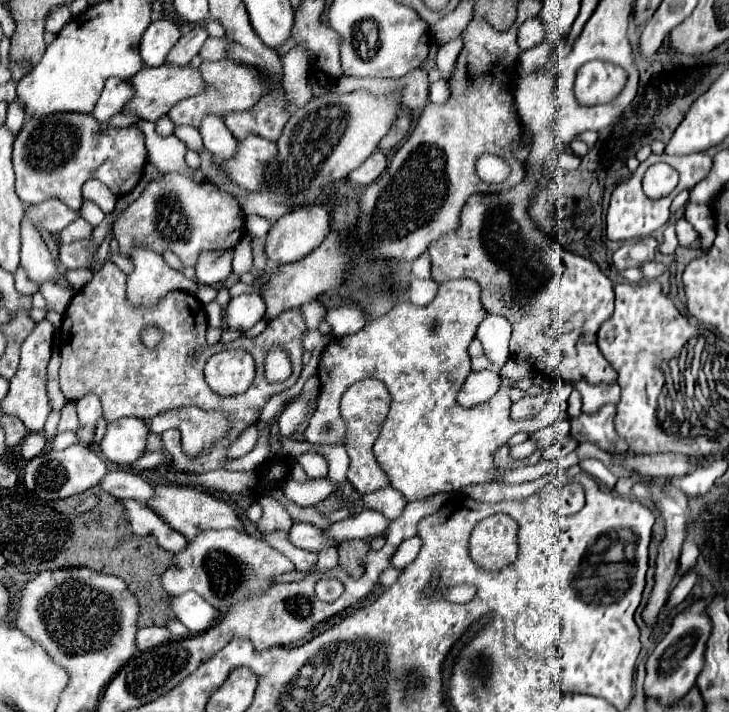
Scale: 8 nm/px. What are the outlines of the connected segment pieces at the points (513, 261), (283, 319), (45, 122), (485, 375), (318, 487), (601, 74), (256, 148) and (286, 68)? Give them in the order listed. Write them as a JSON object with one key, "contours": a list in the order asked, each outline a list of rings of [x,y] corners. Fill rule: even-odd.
{"contours":[[[[525,179],[505,193],[489,197],[471,197],[469,205],[465,205],[465,209],[461,211],[461,229],[457,229],[457,233],[449,233],[449,237],[441,237],[441,241],[435,241],[429,247],[429,257],[433,263],[431,277],[437,283],[465,277],[481,285],[481,303],[485,311],[507,317],[513,327],[509,343],[510,357],[525,359],[533,365],[535,371],[553,375],[567,383],[587,381],[589,385],[611,385],[617,381],[617,373],[597,347],[597,331],[601,323],[613,315],[613,285],[593,261],[565,251],[561,245],[557,245],[557,241],[549,241],[549,237],[545,237],[529,221],[527,205],[535,187],[535,183]],[[517,287],[525,289],[521,309],[507,307],[501,299],[503,289]]],[[[107,261],[93,279],[71,299],[65,321],[61,325],[63,345],[61,345],[61,369],[59,369],[59,383],[65,399],[75,401],[87,393],[95,393],[101,399],[103,415],[107,423],[115,423],[121,417],[143,417],[151,419],[155,415],[195,405],[201,409],[215,409],[225,411],[233,419],[233,429],[239,435],[255,425],[259,420],[260,411],[274,394],[293,386],[299,379],[303,363],[301,357],[305,349],[301,337],[307,333],[305,317],[301,309],[289,309],[269,321],[267,329],[259,337],[239,337],[231,343],[207,345],[207,315],[205,305],[195,297],[187,295],[187,291],[175,291],[157,305],[157,309],[149,309],[141,313],[141,309],[127,307],[125,295],[125,277],[123,271],[113,263]],[[145,327],[157,327],[161,331],[161,341],[155,347],[147,347],[141,341],[141,333]],[[265,345],[285,345],[289,355],[293,357],[293,377],[285,381],[285,385],[269,385],[263,379],[263,353]],[[225,347],[241,347],[249,351],[255,359],[255,381],[247,393],[237,397],[221,397],[209,389],[203,379],[203,365],[205,361]],[[199,349],[199,355],[189,361],[187,353]],[[209,353],[209,355],[207,355]]],[[[51,113],[47,117],[31,117],[23,123],[13,145],[13,169],[17,175],[15,191],[23,203],[41,203],[57,197],[69,209],[81,207],[81,185],[95,177],[109,185],[115,197],[123,197],[139,183],[147,163],[145,135],[137,125],[101,129],[93,115],[85,113]],[[103,133],[109,138],[104,138]],[[63,141],[63,145],[61,145]],[[125,155],[125,171],[123,171]]],[[[485,369],[485,371],[471,371],[465,379],[457,401],[461,407],[475,407],[489,401],[501,387],[499,373]]],[[[291,477],[285,481],[283,491],[289,501],[293,501],[299,507],[315,507],[319,501],[331,495],[335,483],[327,477],[323,479],[311,479],[307,483],[297,483]]],[[[591,61],[579,67],[573,93],[577,103],[581,105],[597,105],[597,103],[609,103],[617,97],[617,93],[623,89],[625,79],[617,79],[617,71],[613,75],[611,63]]],[[[247,135],[243,141],[239,141],[235,155],[221,161],[221,169],[239,187],[247,191],[261,189],[263,169],[269,157],[273,157],[273,153],[277,153],[277,147],[271,141],[259,135]]],[[[293,49],[283,61],[283,85],[293,107],[301,107],[311,99],[311,81],[307,75],[307,61],[303,49]]]]}

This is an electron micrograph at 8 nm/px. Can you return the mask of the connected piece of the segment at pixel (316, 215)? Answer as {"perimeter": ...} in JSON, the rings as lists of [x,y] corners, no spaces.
{"perimeter":[[[309,205],[309,207],[301,207],[297,211],[287,213],[285,217],[281,217],[281,221],[277,221],[267,239],[265,239],[265,253],[271,265],[283,265],[289,261],[299,261],[301,257],[305,257],[307,253],[311,253],[317,245],[321,245],[321,241],[329,235],[331,231],[331,211],[327,205]]]}

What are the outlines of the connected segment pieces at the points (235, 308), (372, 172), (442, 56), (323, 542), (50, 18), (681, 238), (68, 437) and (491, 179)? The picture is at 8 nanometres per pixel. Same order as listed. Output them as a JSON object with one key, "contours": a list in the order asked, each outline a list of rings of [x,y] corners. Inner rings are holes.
{"contours":[[[[243,293],[239,297],[233,297],[227,305],[227,323],[229,329],[247,331],[257,321],[261,321],[265,315],[265,303],[259,293]]],[[[375,151],[361,167],[357,167],[353,173],[349,173],[349,181],[355,185],[371,185],[387,167],[387,157],[381,151]]],[[[457,37],[457,39],[449,41],[449,43],[445,43],[445,45],[439,49],[439,53],[437,53],[437,67],[439,67],[443,79],[449,77],[449,73],[451,73],[451,69],[453,69],[453,65],[455,65],[455,59],[459,57],[461,49],[463,49],[463,39],[461,39],[461,37]]],[[[293,523],[291,531],[289,531],[289,541],[299,547],[299,549],[307,549],[307,551],[323,551],[327,547],[337,547],[335,541],[327,541],[321,533],[319,527],[311,525],[311,523]]],[[[59,5],[59,7],[51,9],[51,13],[47,15],[47,19],[45,19],[45,29],[47,29],[49,33],[57,35],[57,33],[65,27],[65,23],[69,23],[69,21],[71,21],[71,11],[69,11],[69,7],[67,7],[67,5]]],[[[679,219],[676,222],[676,235],[680,246],[691,245],[699,241],[699,233],[685,219]]],[[[67,431],[67,433],[59,433],[59,435],[53,439],[53,447],[55,447],[55,449],[65,449],[65,447],[73,445],[75,441],[77,441],[75,433],[71,433],[71,431]]],[[[481,155],[475,169],[485,183],[501,183],[511,175],[511,169],[505,169],[505,163],[497,155]]]]}

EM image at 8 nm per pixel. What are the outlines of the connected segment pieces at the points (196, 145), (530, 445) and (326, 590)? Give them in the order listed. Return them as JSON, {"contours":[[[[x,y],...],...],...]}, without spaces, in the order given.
{"contours":[[[[179,125],[179,127],[175,127],[173,135],[175,135],[175,137],[179,137],[179,139],[181,139],[189,149],[193,149],[193,151],[197,151],[197,149],[201,149],[201,147],[203,147],[201,135],[199,135],[199,131],[197,131],[195,127]]],[[[527,439],[525,443],[511,447],[511,459],[513,459],[513,461],[517,461],[517,459],[525,459],[525,457],[529,457],[535,449],[537,449],[537,443],[531,441],[531,439]]],[[[323,577],[315,585],[315,594],[318,599],[328,602],[336,600],[343,593],[343,583],[337,577]]]]}

